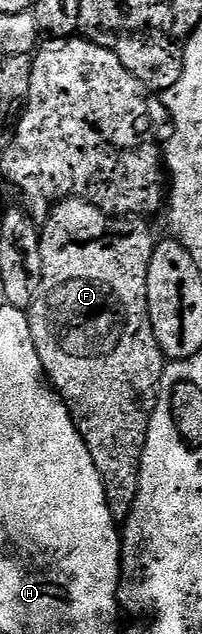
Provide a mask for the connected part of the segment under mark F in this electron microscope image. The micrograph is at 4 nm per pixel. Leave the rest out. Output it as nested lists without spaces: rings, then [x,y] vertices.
[[[67,197],[59,201],[49,210],[45,218],[46,226],[40,229],[42,246],[42,282],[40,291],[28,305],[30,330],[36,351],[40,355],[42,372],[48,378],[55,393],[65,401],[70,409],[74,425],[80,431],[88,451],[92,455],[92,463],[96,463],[96,471],[100,471],[100,479],[104,483],[104,491],[108,499],[108,507],[112,511],[115,521],[122,523],[130,515],[134,506],[136,491],[140,487],[140,467],[142,466],[142,452],[146,446],[146,432],[158,402],[158,388],[162,386],[162,373],[168,364],[168,359],[162,354],[160,343],[156,343],[156,331],[152,327],[152,319],[148,311],[148,263],[152,263],[152,251],[156,244],[156,236],[150,230],[150,225],[142,215],[111,215],[99,205],[93,205],[81,197]]]

